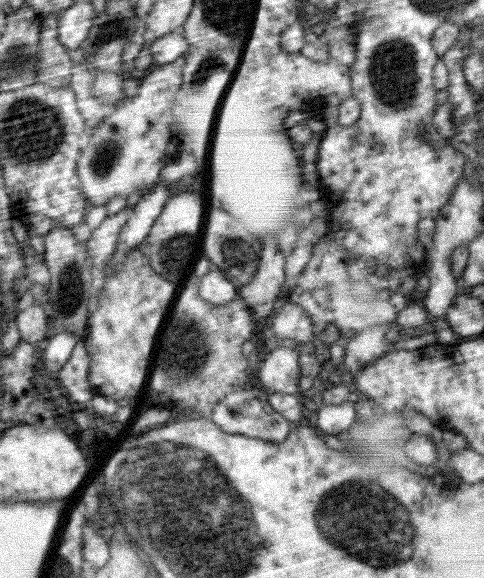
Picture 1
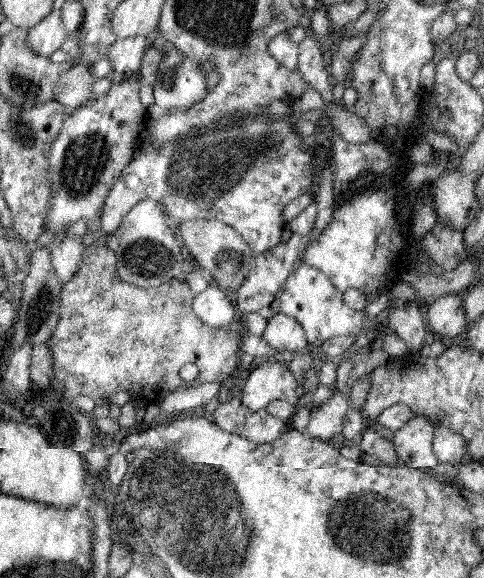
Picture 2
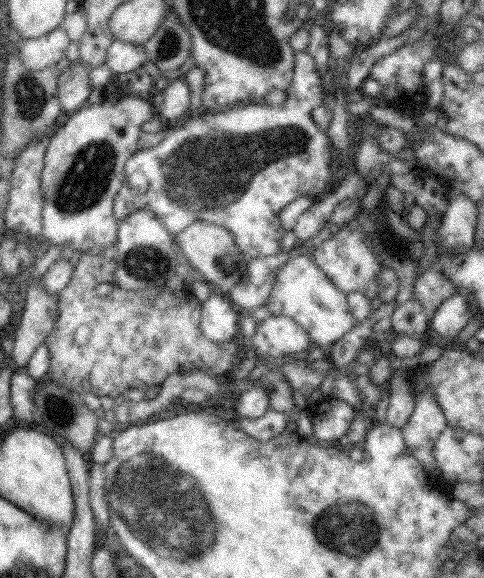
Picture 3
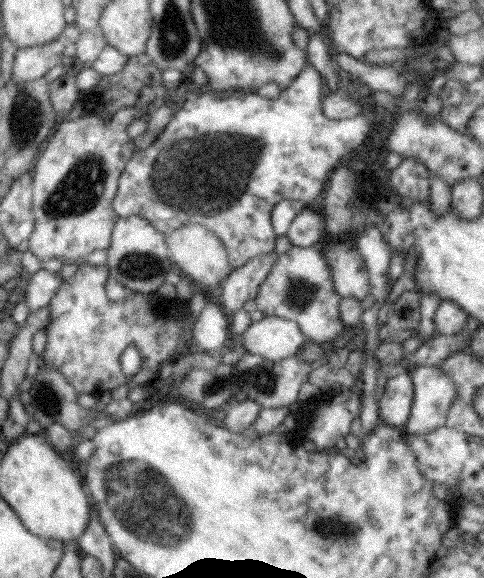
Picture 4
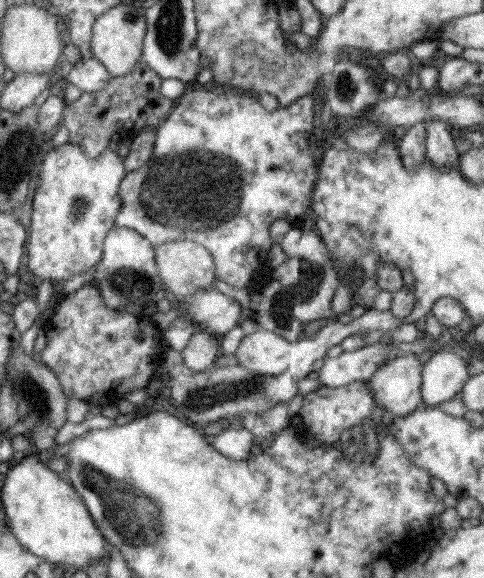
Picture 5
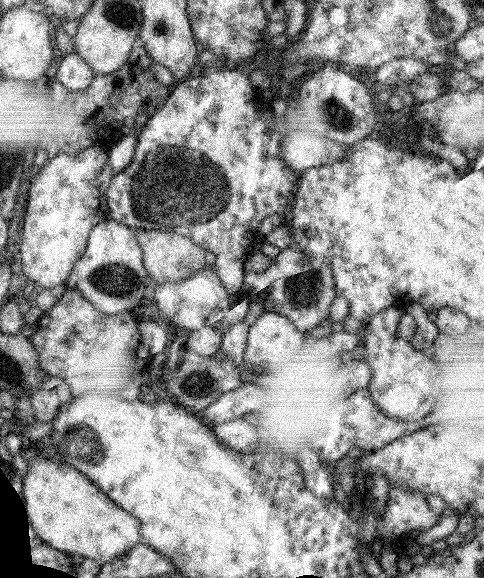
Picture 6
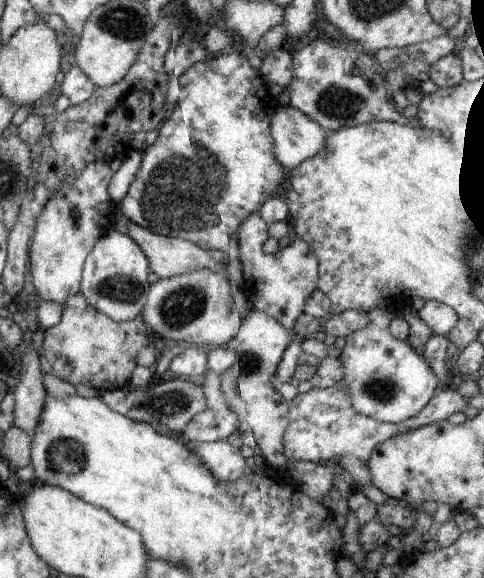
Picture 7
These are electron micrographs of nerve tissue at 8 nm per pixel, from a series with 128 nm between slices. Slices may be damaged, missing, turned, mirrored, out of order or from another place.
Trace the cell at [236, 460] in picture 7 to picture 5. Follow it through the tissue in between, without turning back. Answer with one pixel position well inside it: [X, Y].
[234, 444]

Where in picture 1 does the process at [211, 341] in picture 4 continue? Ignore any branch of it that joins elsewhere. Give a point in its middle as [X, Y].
[215, 288]

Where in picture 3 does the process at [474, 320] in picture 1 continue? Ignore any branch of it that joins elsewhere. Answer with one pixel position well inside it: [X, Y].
[451, 317]

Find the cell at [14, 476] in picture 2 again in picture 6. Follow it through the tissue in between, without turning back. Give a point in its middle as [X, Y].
[63, 506]

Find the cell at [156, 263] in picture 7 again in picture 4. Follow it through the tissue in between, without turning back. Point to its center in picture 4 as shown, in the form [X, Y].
[198, 255]

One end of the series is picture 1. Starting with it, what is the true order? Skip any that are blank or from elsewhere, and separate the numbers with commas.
1, 2, 3, 4, 5, 6, 7

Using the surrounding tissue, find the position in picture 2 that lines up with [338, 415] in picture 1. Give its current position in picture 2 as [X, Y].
[335, 418]

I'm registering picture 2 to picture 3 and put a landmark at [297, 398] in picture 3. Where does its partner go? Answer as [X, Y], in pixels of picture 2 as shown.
[286, 398]

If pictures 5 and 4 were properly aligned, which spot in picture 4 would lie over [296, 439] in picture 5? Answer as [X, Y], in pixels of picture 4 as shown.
[294, 452]

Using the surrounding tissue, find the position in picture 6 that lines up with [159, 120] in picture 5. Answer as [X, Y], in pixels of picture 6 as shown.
[152, 112]

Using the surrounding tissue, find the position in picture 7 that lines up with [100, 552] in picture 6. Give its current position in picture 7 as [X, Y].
[92, 567]

